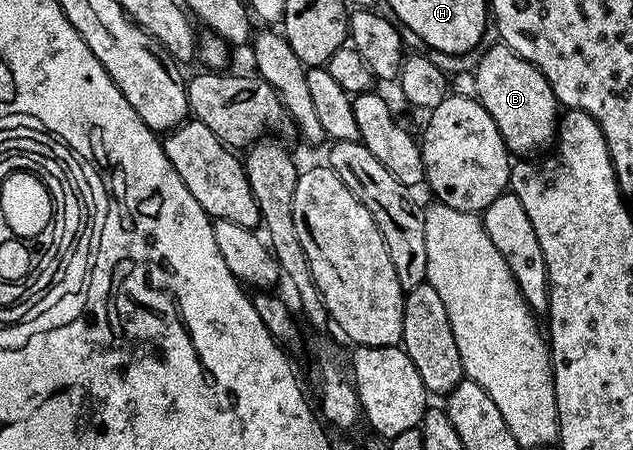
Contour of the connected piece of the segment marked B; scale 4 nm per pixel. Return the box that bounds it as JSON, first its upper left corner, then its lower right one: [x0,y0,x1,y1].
[475,43,559,156]

